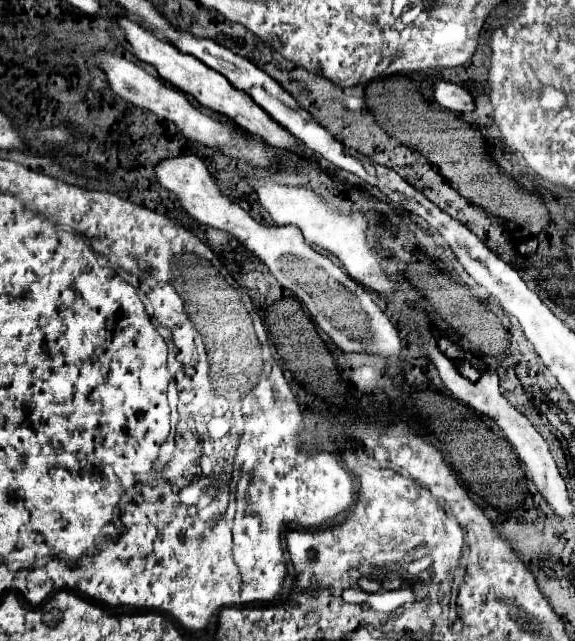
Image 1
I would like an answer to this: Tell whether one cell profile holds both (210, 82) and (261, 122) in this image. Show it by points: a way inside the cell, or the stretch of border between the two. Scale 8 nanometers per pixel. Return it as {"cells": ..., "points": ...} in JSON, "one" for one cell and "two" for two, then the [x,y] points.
{"cells":"one","points":[[238,101]]}

